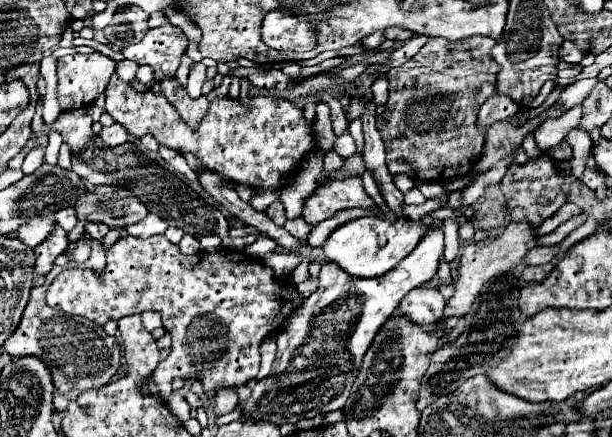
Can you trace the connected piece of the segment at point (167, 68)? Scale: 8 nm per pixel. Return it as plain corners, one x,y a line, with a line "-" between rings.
167,22
159,28
151,28
139,44
123,48
121,54
127,60
137,62
139,66
151,66
155,80
161,82
165,78
175,78
175,72
181,64
181,56
185,54
187,46
189,40
183,30

